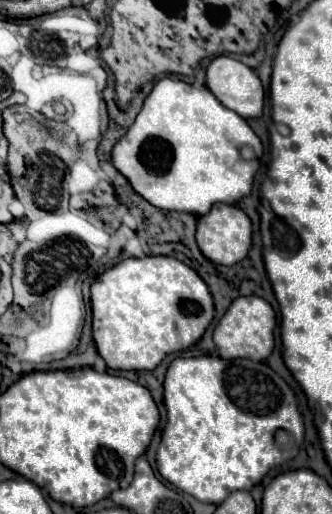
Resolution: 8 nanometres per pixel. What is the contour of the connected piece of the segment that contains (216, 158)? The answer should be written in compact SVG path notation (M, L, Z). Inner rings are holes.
M169 77L155 83L133 125L111 149L113 165L125 175L135 193L157 209L191 213L195 217L209 213L217 203L235 205L239 199L249 197L261 155L261 141L243 117L225 109L207 87L193 87Z

